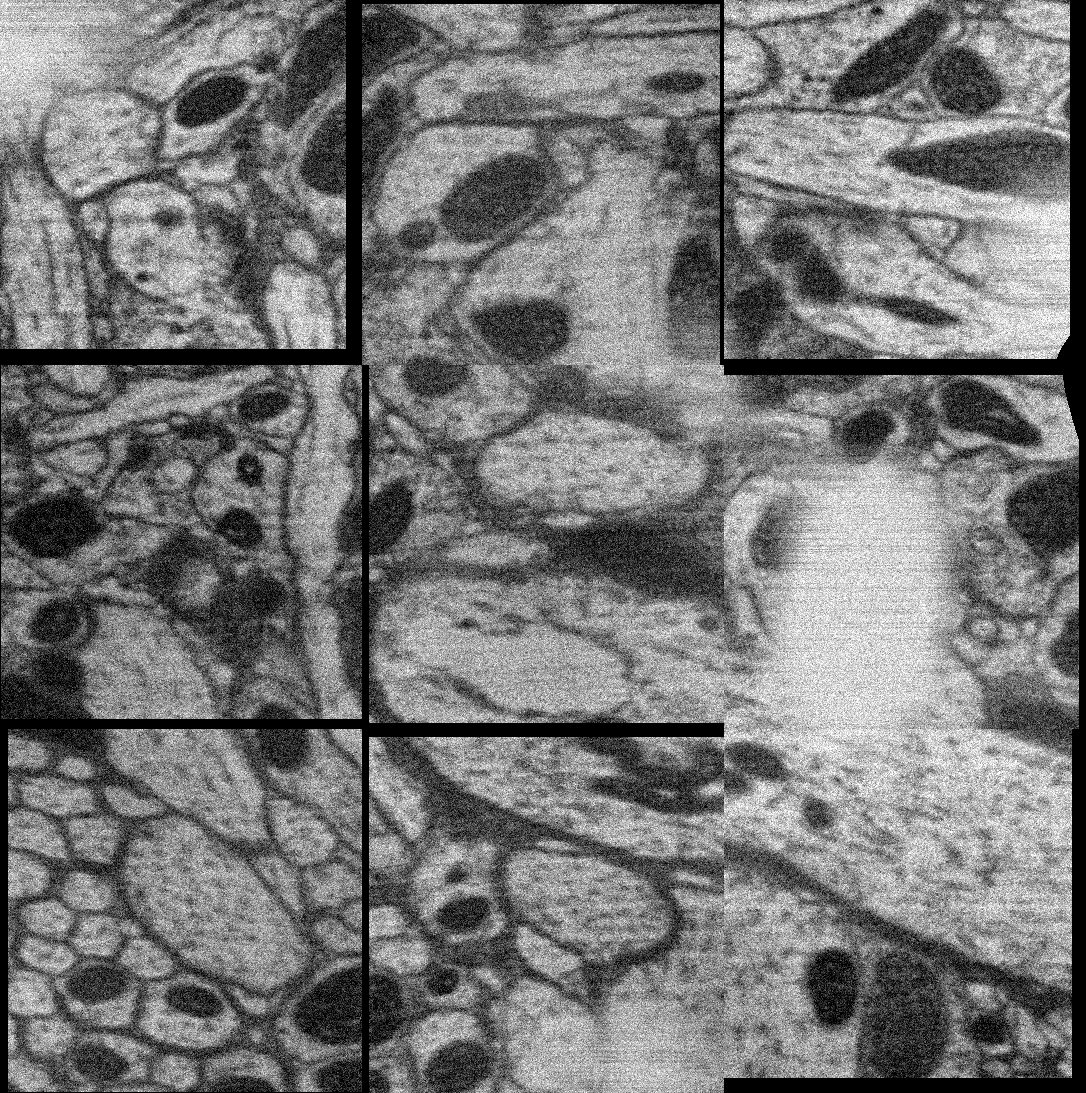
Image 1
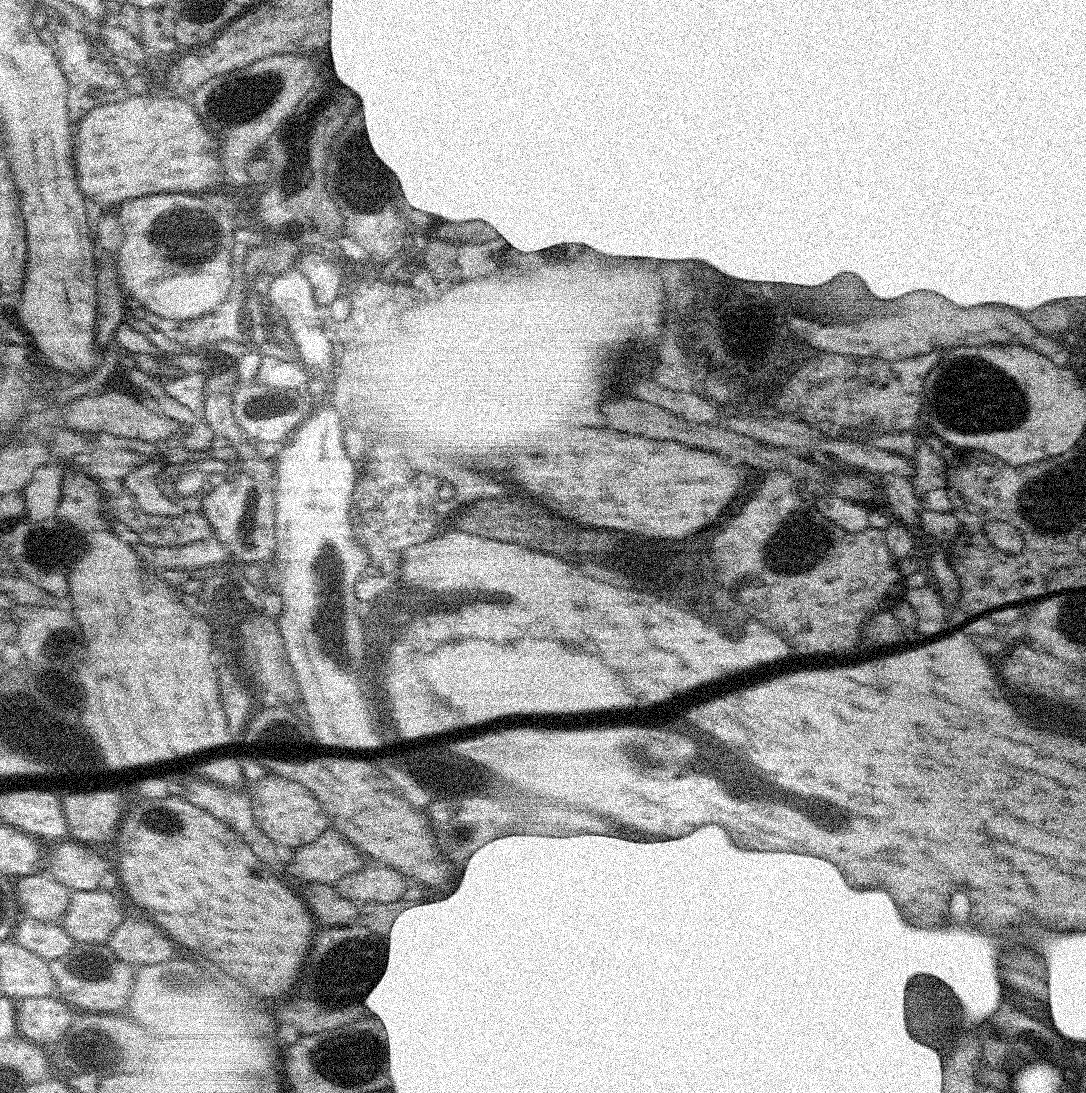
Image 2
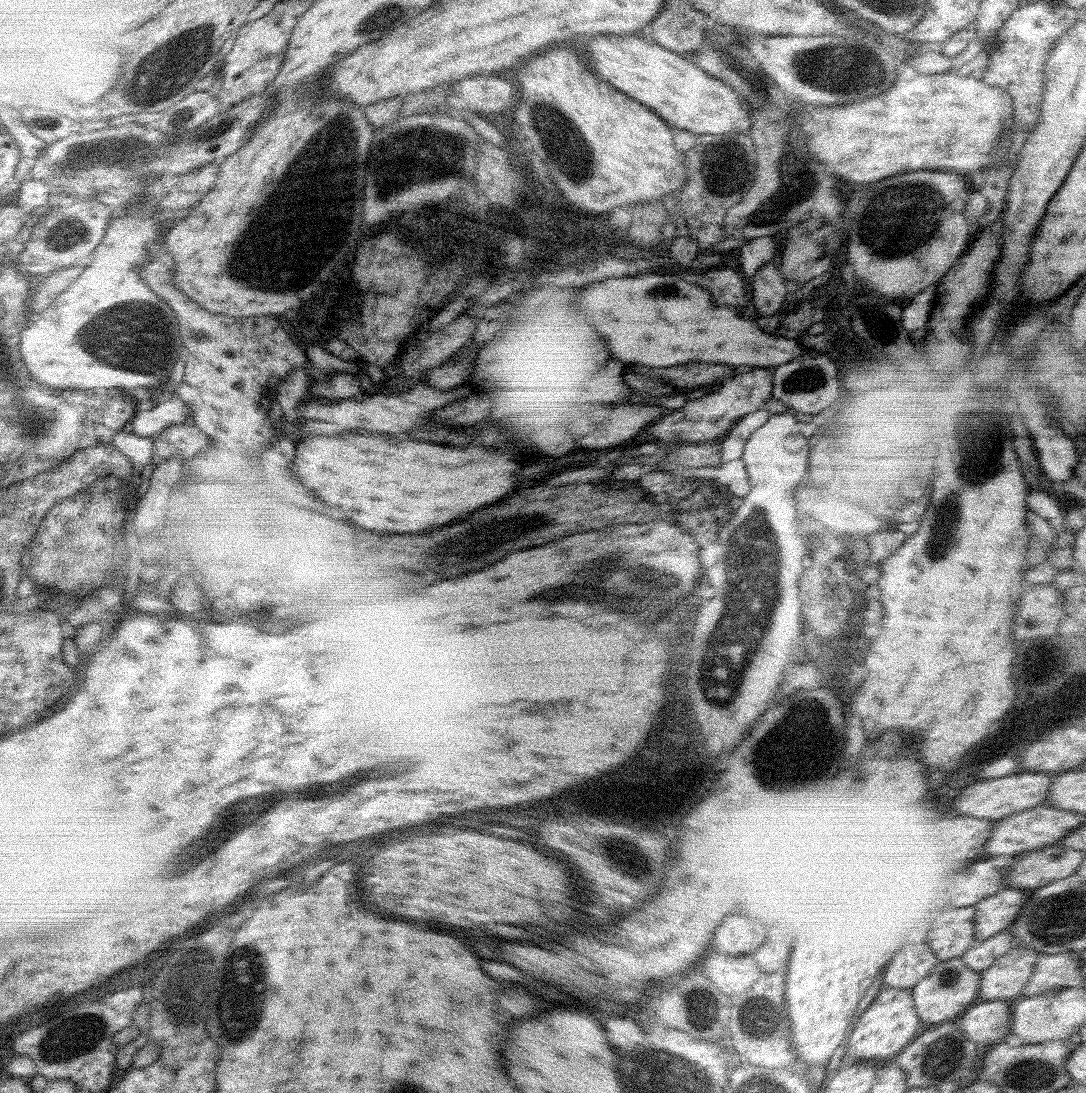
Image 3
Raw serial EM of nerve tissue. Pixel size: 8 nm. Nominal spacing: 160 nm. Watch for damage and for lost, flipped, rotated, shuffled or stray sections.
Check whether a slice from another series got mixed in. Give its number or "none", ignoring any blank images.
none

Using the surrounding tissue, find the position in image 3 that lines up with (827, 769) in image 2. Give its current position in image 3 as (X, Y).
(234, 776)

